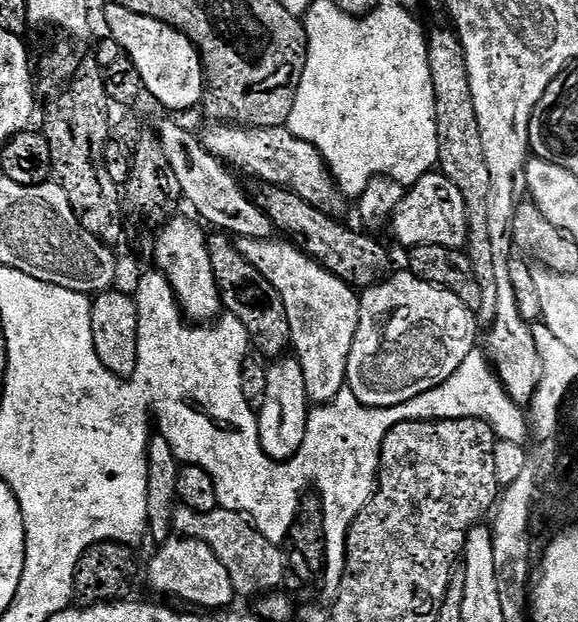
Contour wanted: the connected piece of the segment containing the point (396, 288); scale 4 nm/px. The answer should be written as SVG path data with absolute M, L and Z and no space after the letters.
M402 269L399 275L397 273L391 274L375 287L365 288L361 292L358 304L360 305L360 321L356 325L356 341L352 341L352 353L348 353L346 387L352 393L356 393L356 397L366 407L395 407L401 403L412 401L412 397L420 397L420 393L428 393L428 389L448 381L448 377L452 377L452 373L456 373L456 369L460 369L464 357L468 357L468 353L475 350L477 343L474 342L477 341L478 334L480 334L475 312L470 311L468 305L464 305L464 301L460 301L460 297L456 297L456 293L448 293L428 281L417 279L410 274L409 270Z

